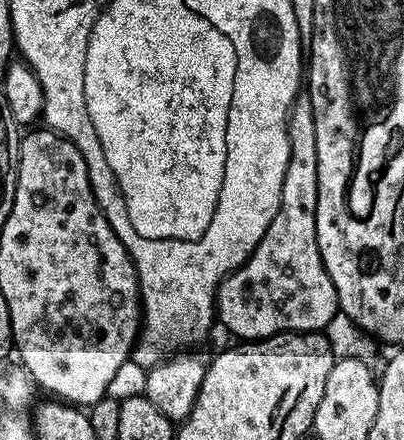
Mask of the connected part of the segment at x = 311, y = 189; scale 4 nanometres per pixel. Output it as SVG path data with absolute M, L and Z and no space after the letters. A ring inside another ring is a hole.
M306 91L296 94L296 102L288 112L288 134L290 135L290 163L286 163L286 175L282 175L282 195L280 196L280 210L270 219L270 227L266 227L266 235L256 245L256 250L250 254L247 261L233 273L228 274L216 290L216 312L215 316L236 336L236 339L243 339L245 342L259 341L266 337L275 337L277 333L315 333L327 330L327 325L335 317L338 317L338 306L336 303L336 288L322 263L322 255L318 251L318 231L316 230L316 212L318 211L318 138L314 132L314 115L310 95Z

